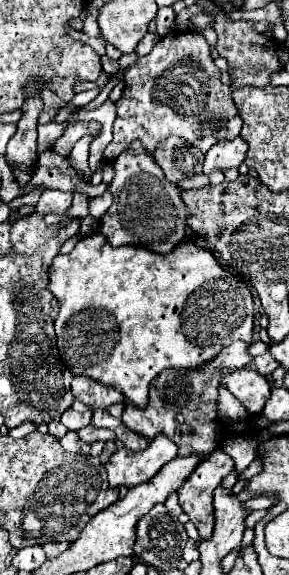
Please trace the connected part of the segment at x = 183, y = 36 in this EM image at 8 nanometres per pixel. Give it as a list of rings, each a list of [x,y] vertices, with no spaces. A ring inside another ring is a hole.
[[[170,31],[168,35],[160,37],[160,41],[152,47],[152,51],[136,61],[126,73],[124,73],[124,93],[122,99],[116,103],[116,121],[114,121],[114,139],[104,149],[102,159],[114,161],[124,149],[130,149],[134,141],[140,141],[146,149],[146,153],[154,153],[158,141],[164,141],[172,135],[186,139],[196,149],[206,153],[216,141],[232,141],[236,135],[240,135],[242,121],[240,113],[232,101],[232,89],[220,81],[220,69],[214,65],[214,59],[210,57],[210,47],[202,33],[192,31]]]

